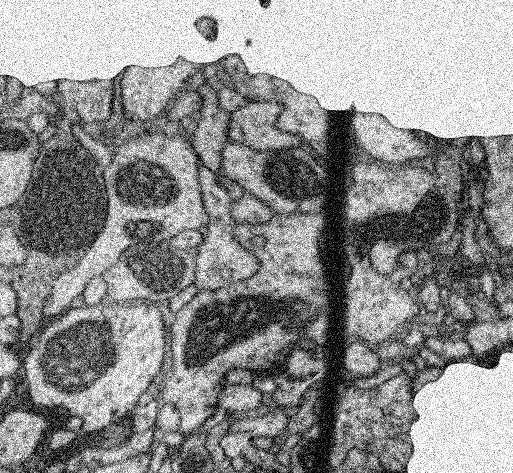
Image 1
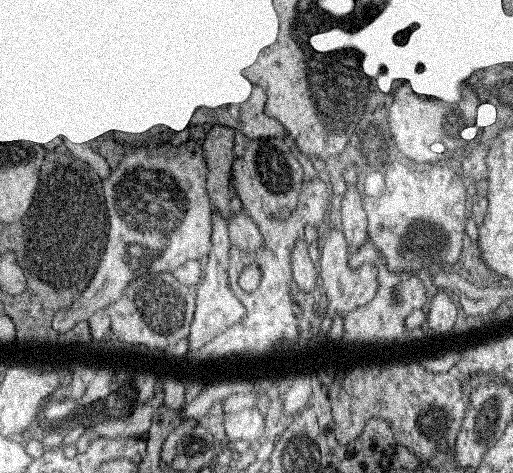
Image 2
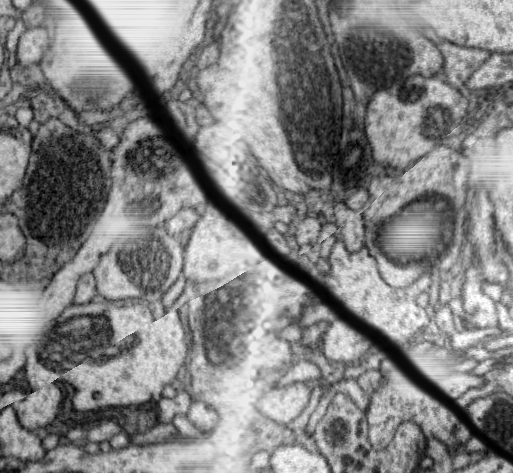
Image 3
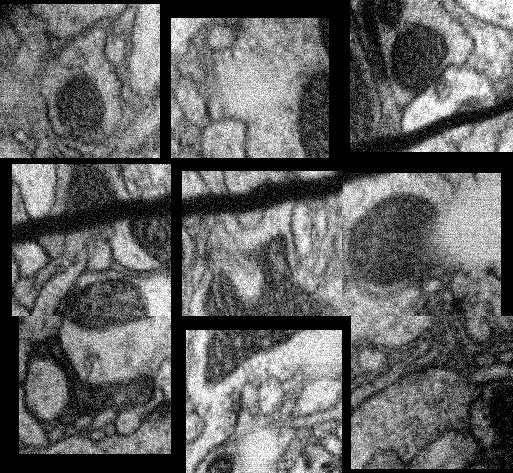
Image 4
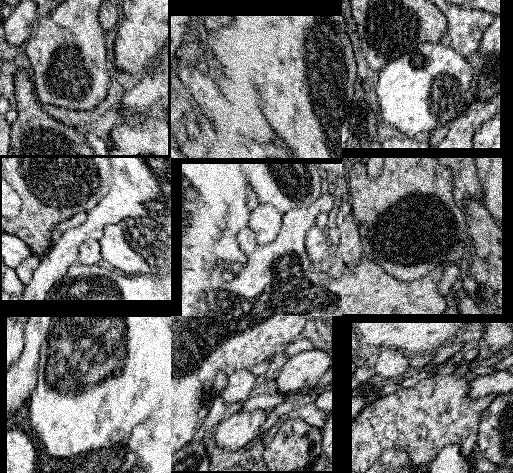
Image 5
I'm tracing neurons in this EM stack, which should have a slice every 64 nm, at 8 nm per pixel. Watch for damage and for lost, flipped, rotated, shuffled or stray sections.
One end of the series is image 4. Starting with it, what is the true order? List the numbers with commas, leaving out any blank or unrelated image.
4, 5, 3, 1, 2

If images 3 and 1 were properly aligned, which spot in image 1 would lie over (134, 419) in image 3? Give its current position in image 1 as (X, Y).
(109, 438)

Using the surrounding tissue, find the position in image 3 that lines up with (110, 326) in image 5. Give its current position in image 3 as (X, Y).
(99, 331)

